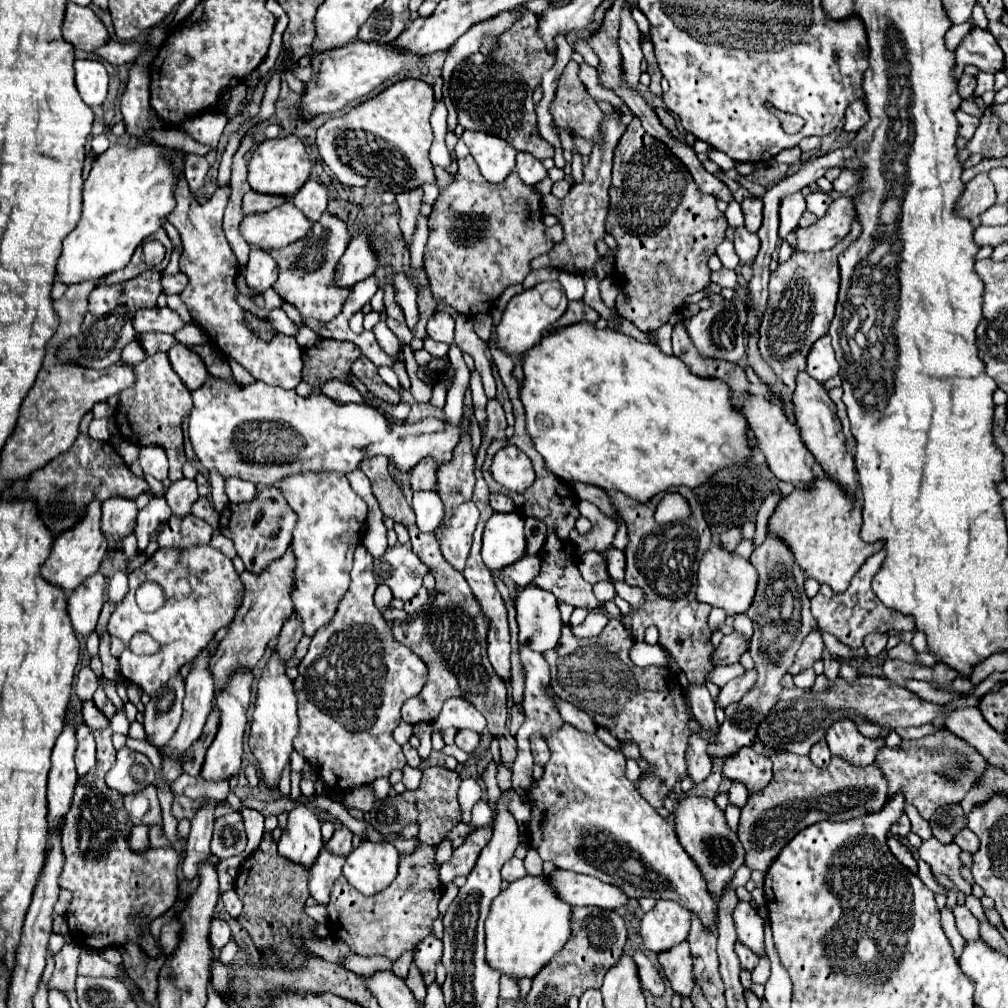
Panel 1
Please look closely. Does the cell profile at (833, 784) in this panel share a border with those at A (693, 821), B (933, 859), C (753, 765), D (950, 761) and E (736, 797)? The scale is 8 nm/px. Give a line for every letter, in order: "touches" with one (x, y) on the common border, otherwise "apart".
A: touches (742, 846)
B: apart
C: touches (769, 782)
D: touches (884, 780)
E: touches (746, 803)

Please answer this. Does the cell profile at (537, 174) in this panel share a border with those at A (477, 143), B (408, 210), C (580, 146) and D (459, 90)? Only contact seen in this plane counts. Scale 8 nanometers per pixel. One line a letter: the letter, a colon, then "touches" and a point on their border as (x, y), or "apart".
A: touches (515, 161)
B: apart
C: apart
D: touches (530, 154)

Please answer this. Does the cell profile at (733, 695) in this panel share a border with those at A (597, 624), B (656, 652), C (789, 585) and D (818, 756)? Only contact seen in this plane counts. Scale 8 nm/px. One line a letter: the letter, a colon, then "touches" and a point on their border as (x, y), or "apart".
A: apart
B: apart
C: touches (747, 692)
D: apart

